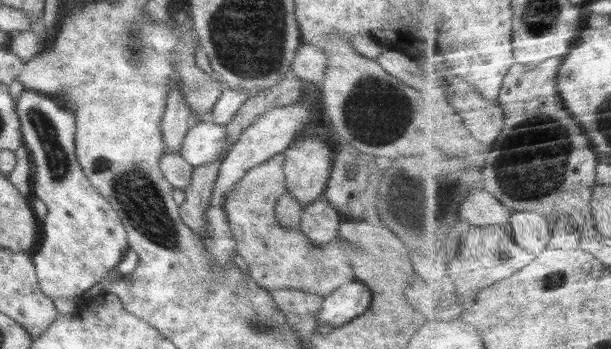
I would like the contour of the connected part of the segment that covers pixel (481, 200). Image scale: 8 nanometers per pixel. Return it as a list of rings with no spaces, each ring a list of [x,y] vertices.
[[[487,189],[471,191],[468,199],[460,209],[460,215],[464,217],[467,225],[486,226],[502,225],[512,229],[512,215],[514,211],[500,201]]]

